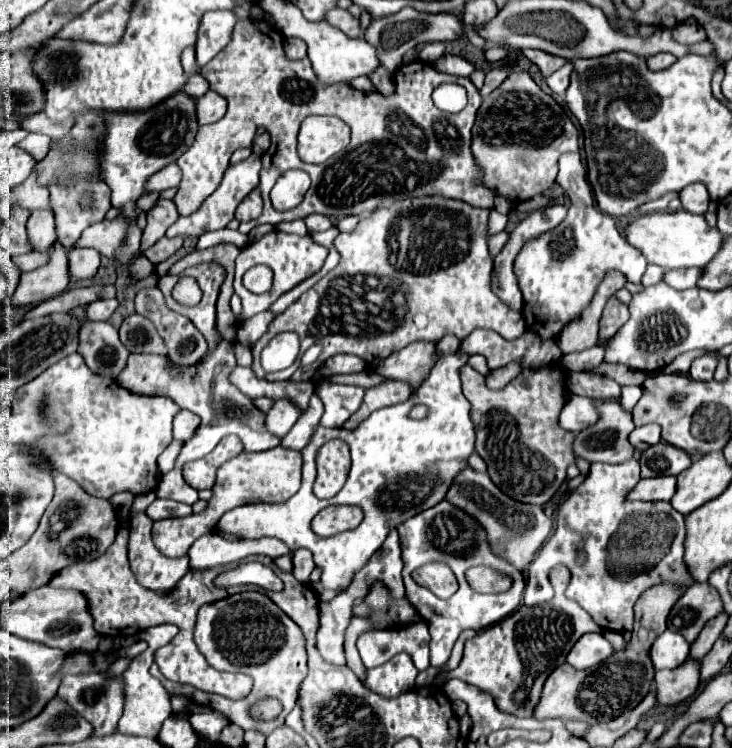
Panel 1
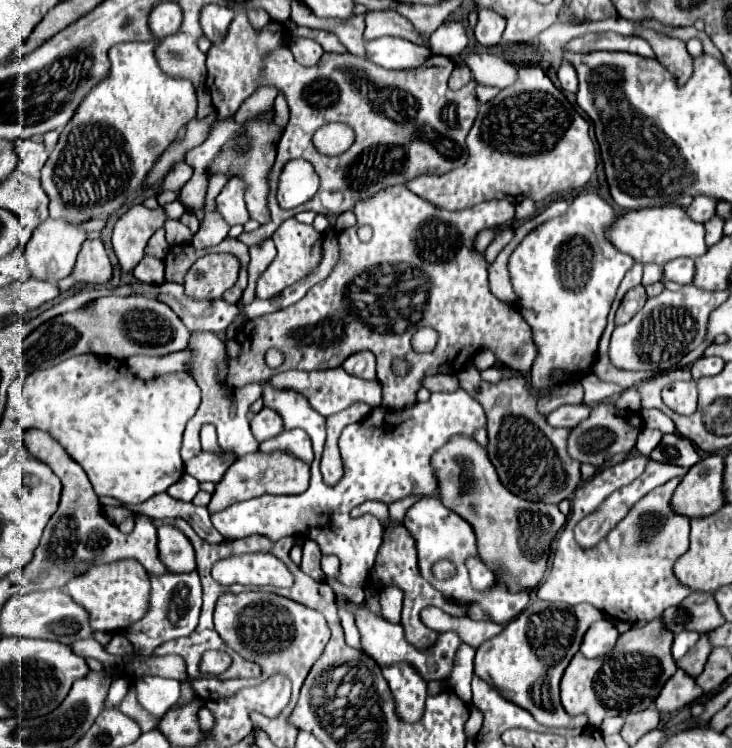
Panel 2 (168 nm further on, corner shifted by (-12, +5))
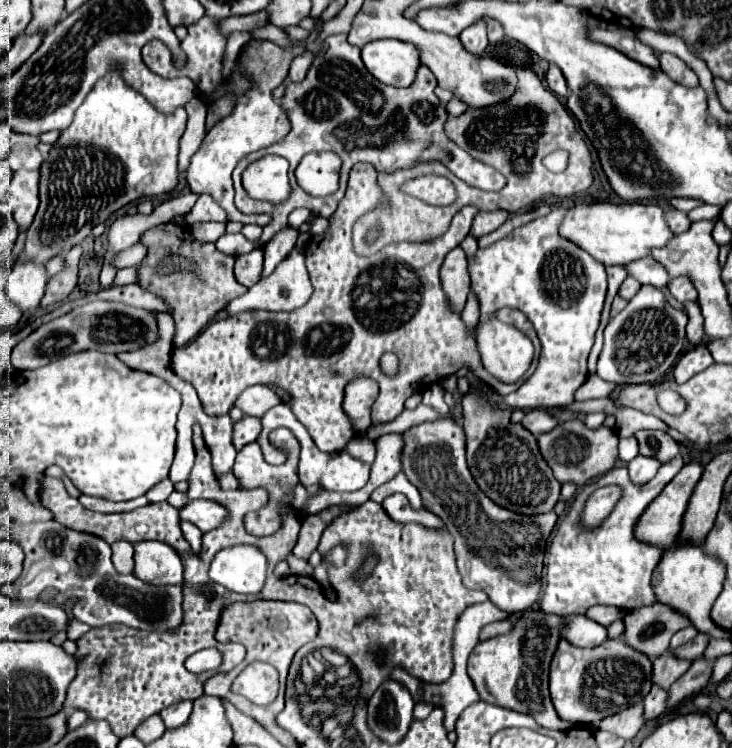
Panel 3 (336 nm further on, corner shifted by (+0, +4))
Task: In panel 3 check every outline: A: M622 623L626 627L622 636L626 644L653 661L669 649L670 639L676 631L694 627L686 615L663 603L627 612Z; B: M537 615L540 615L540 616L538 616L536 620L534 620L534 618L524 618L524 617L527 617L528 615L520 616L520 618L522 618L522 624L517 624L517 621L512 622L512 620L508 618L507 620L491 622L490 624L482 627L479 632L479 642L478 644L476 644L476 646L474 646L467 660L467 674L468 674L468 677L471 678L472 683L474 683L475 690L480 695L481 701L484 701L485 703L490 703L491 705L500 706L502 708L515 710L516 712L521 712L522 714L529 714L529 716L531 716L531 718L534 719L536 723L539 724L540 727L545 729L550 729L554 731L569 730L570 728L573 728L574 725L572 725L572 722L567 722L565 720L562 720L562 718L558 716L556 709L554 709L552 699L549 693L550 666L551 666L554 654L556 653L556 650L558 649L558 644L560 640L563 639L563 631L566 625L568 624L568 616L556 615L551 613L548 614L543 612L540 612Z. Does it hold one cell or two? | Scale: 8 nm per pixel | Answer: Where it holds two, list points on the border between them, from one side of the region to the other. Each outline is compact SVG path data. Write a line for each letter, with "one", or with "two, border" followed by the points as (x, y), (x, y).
A: one
B: two, border (513, 622), (508, 631), (479, 641)

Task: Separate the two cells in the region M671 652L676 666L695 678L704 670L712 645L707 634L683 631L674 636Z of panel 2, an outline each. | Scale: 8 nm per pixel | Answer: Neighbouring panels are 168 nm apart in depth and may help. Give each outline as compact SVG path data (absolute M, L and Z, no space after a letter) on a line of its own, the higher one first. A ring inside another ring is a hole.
M683 631L674 636L671 647L673 659L681 659L683 655L687 655L700 637L701 634L697 633L697 631Z
M701 634L696 645L688 651L687 655L683 655L681 659L675 660L676 666L682 669L686 674L695 678L702 673L704 665L711 655L712 645L707 634Z

